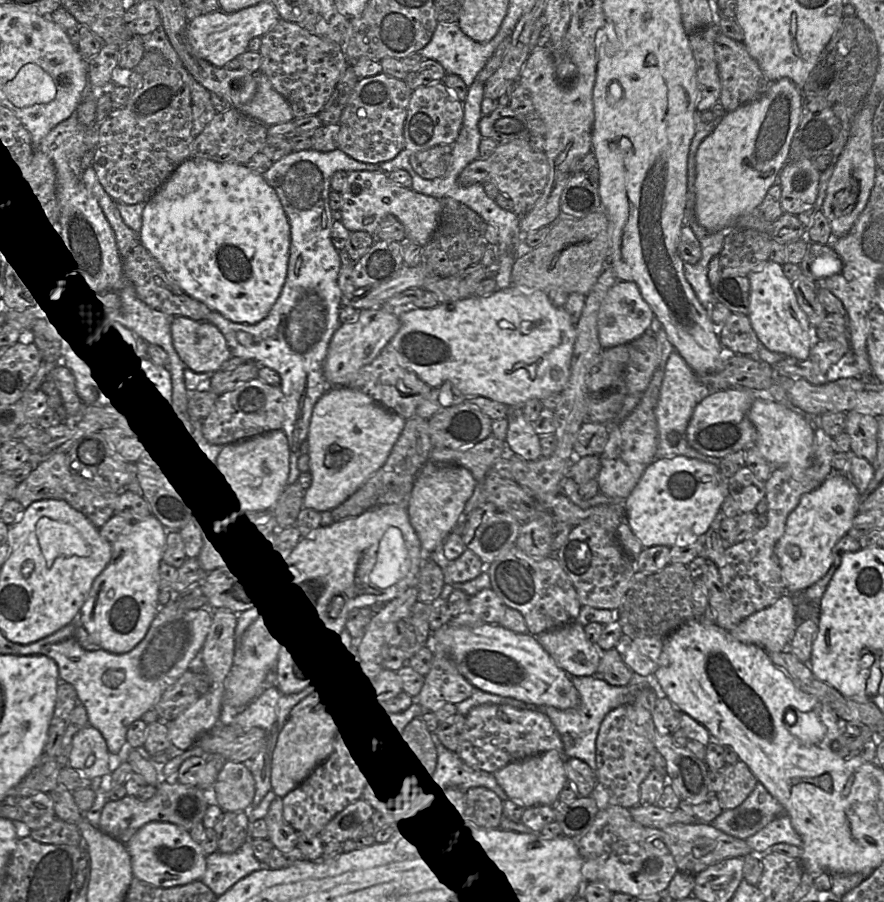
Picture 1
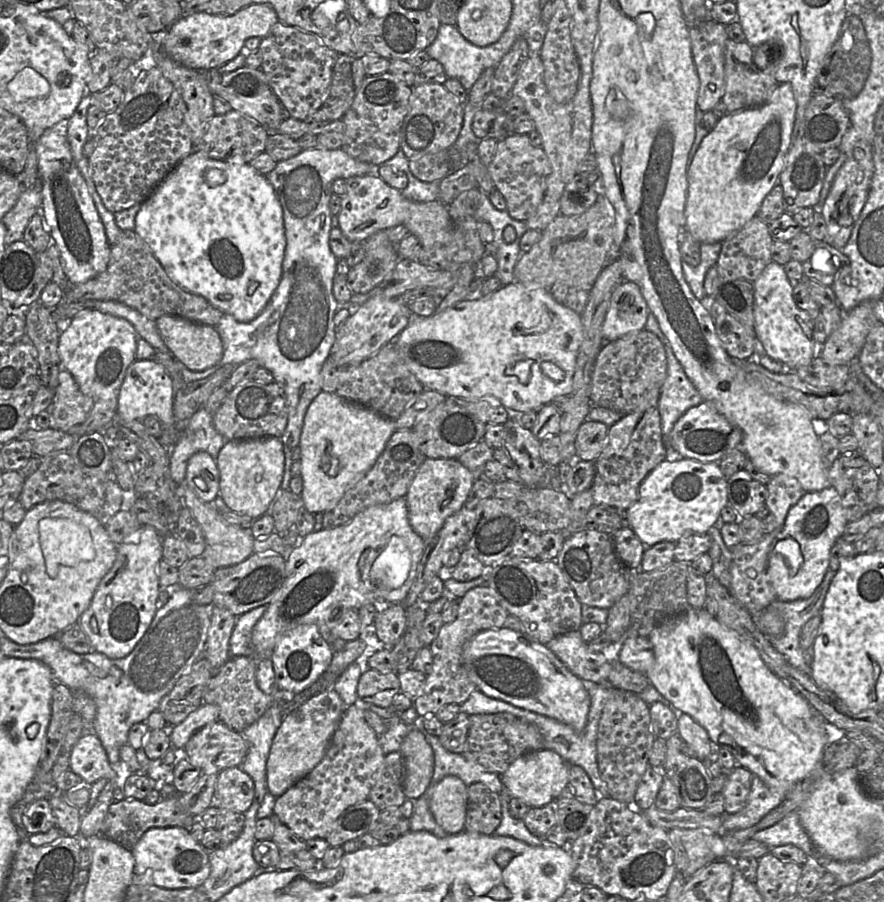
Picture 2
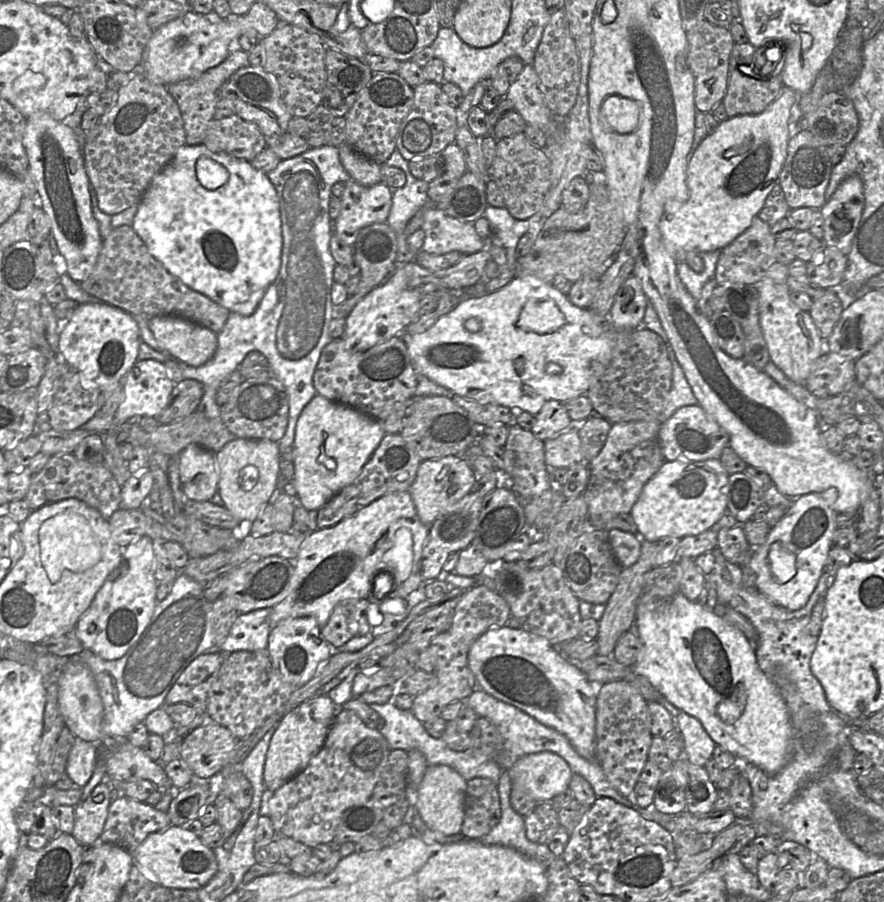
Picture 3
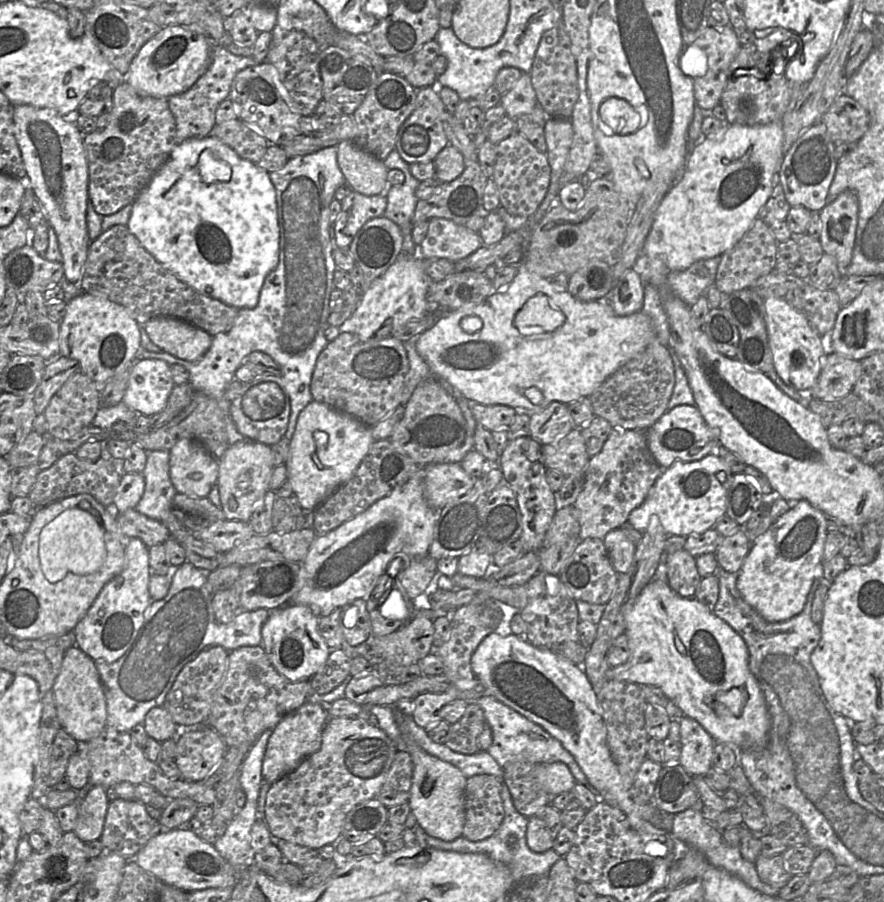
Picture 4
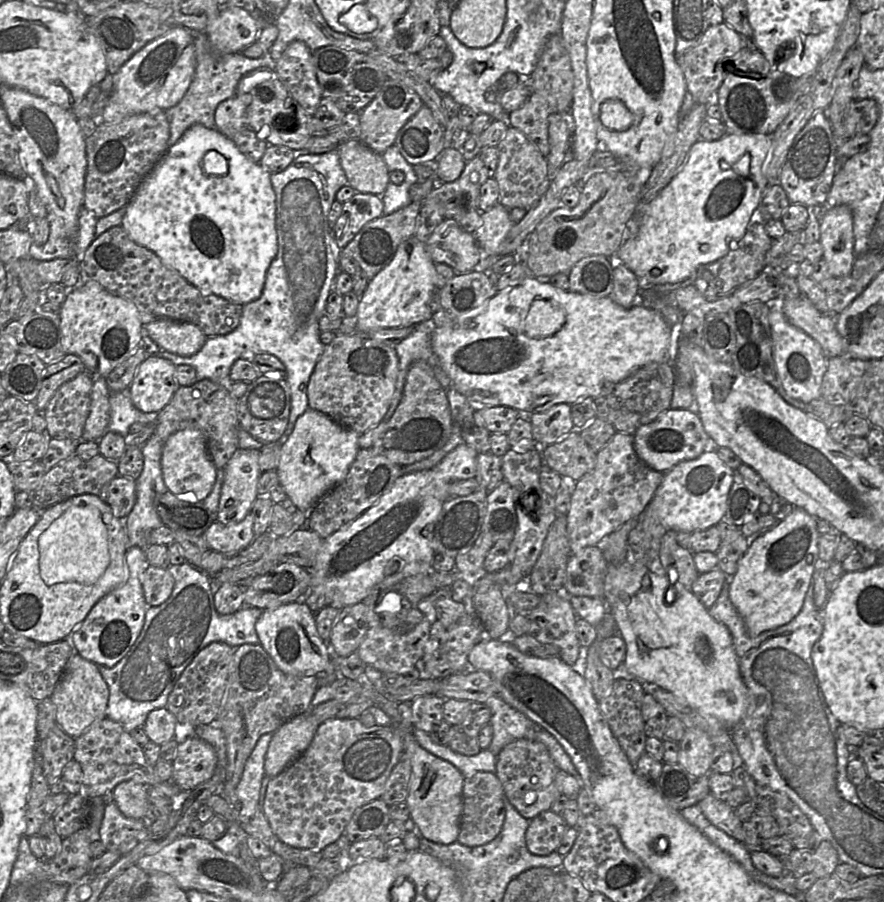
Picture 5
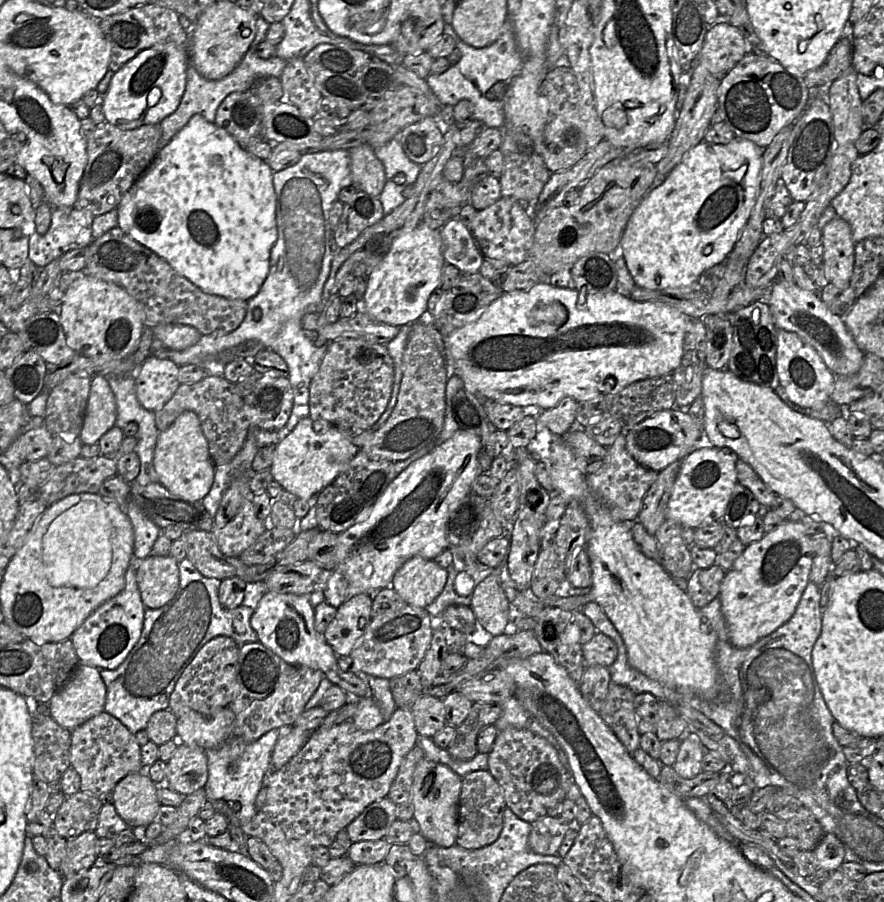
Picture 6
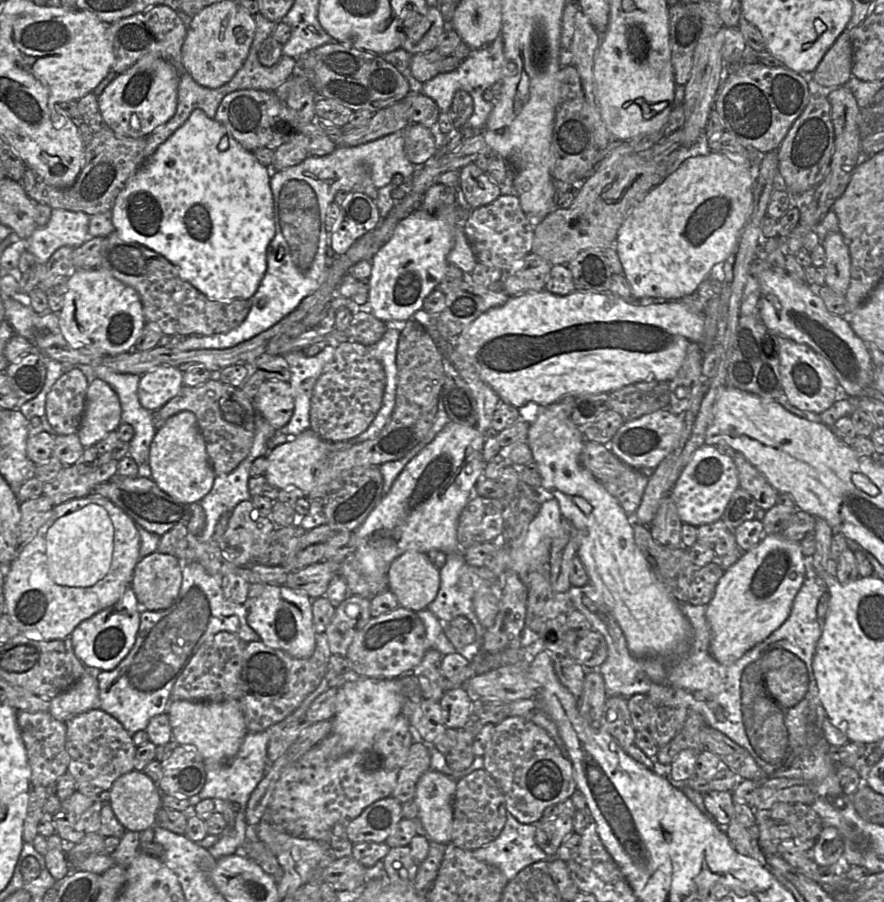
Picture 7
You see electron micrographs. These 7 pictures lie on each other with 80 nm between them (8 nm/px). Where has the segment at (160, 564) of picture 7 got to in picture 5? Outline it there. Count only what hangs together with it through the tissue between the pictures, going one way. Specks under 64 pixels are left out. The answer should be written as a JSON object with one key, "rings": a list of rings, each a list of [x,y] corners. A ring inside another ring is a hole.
{"rings":[[[148,565],[142,575],[142,587],[146,603],[159,606],[171,595],[175,579],[169,568]]]}

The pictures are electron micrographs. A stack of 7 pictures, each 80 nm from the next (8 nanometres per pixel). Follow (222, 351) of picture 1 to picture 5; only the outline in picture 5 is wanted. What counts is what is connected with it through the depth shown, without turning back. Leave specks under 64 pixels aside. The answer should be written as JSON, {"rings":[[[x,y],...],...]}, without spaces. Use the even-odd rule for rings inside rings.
{"rings":[[[156,319],[145,325],[148,336],[164,351],[181,356],[197,353],[207,336],[193,323]]]}

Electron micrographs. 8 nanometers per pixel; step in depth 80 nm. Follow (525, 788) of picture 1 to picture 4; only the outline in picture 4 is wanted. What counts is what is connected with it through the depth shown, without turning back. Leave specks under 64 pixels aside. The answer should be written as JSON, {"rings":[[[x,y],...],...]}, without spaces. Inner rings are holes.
{"rings":[[[563,762],[536,765],[536,778],[550,796],[569,792],[576,783],[569,768]]]}

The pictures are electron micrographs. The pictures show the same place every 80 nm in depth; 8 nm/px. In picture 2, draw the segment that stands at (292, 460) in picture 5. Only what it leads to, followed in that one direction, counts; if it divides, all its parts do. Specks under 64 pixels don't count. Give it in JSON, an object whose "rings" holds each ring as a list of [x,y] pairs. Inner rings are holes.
{"rings":[[[320,392],[307,409],[298,445],[300,476],[303,480],[301,500],[304,507],[312,514],[325,513],[333,509],[344,494],[372,468],[396,430],[394,420],[334,393]]]}

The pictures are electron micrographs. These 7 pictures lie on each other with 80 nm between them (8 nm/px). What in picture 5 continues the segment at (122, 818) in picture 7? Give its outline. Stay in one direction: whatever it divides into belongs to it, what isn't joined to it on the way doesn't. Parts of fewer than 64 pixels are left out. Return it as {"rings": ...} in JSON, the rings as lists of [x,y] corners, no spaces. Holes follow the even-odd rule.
{"rings":[[[132,780],[120,782],[113,789],[113,802],[126,817],[142,819],[151,812],[147,789],[148,785]]]}

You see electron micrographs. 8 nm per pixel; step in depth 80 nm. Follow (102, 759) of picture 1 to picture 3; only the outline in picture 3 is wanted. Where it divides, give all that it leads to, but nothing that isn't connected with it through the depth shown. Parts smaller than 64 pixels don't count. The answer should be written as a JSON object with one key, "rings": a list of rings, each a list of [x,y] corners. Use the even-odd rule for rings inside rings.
{"rings":[[[77,739],[70,750],[66,773],[75,783],[83,787],[91,778],[98,759],[98,746],[95,743]]]}

